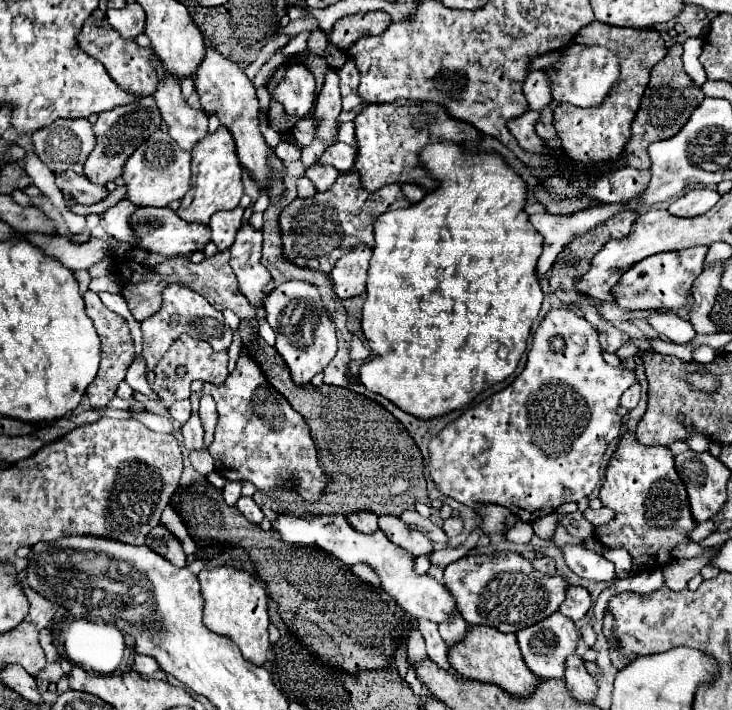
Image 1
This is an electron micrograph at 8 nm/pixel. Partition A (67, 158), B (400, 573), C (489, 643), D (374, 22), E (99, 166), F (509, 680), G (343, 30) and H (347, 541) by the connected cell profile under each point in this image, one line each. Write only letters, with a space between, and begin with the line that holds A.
A
B H
C F
D G
E

